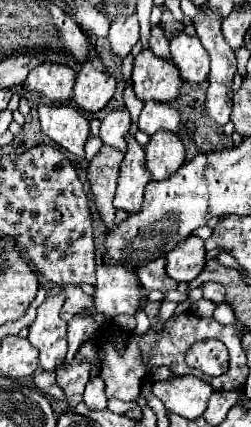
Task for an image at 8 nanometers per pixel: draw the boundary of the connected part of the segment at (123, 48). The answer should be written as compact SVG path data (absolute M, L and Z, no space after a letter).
M125 16L125 18L117 18L111 28L109 28L109 44L111 50L115 54L119 54L121 58L125 58L131 48L137 44L139 40L139 22L137 16Z

